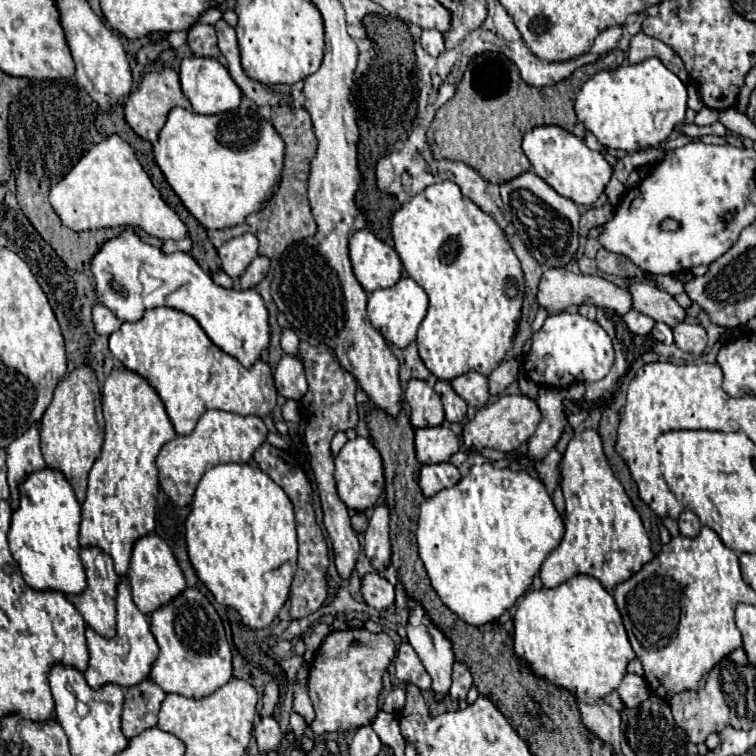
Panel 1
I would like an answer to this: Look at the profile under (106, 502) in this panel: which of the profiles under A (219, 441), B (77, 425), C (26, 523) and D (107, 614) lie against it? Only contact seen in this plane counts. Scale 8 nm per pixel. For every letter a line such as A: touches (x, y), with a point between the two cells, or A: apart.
A: touches (156, 464)
B: touches (101, 445)
C: touches (79, 526)
D: touches (113, 566)

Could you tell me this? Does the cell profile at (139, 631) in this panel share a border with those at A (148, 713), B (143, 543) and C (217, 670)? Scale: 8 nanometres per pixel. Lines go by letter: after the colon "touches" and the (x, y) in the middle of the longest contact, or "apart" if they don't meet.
A: touches (136, 684)
B: touches (133, 599)
C: touches (155, 642)

